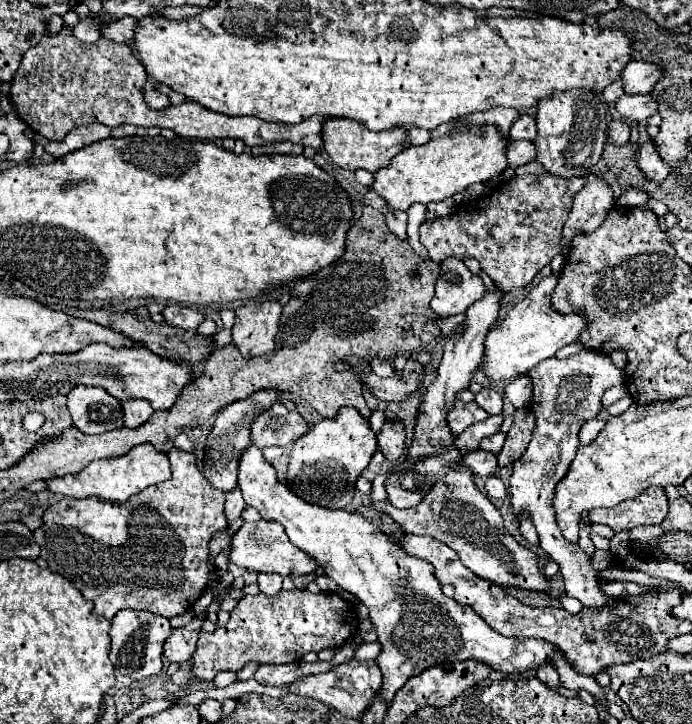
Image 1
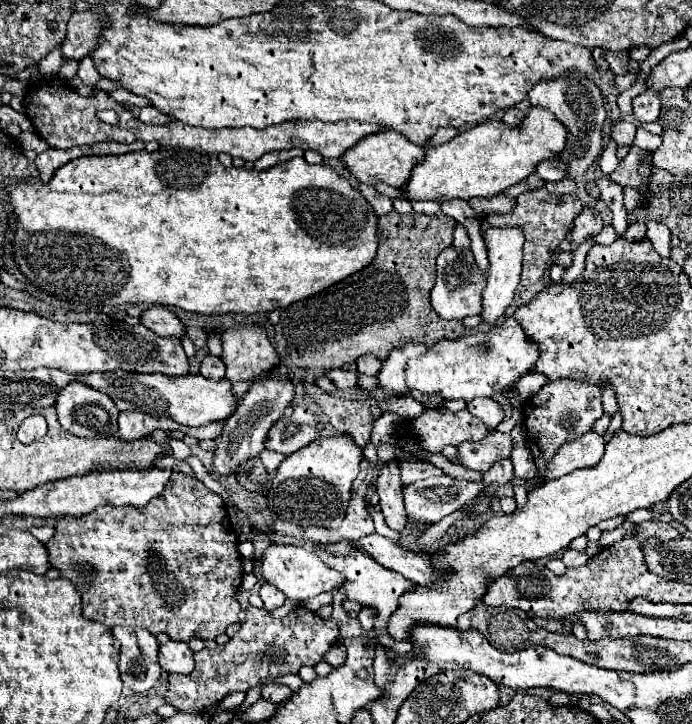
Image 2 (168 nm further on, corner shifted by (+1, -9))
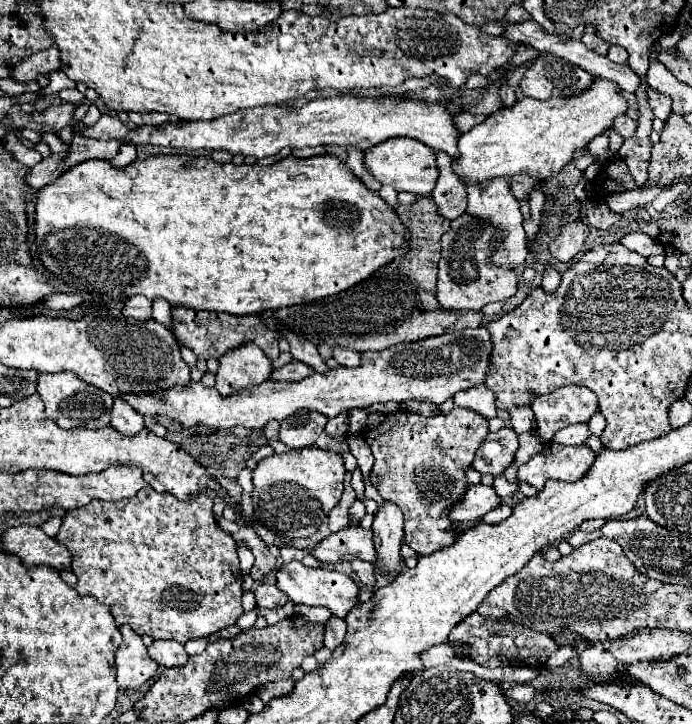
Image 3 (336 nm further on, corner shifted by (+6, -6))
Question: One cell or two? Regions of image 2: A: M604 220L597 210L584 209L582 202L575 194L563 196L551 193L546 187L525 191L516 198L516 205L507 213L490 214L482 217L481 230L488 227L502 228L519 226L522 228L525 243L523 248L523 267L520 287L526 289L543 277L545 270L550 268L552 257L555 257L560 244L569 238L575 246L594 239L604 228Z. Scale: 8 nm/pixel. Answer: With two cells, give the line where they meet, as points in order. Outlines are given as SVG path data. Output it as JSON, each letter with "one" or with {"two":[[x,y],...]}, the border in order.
{"A":{"two":[[583,208],[572,221],[572,227],[568,233],[569,237]]}}

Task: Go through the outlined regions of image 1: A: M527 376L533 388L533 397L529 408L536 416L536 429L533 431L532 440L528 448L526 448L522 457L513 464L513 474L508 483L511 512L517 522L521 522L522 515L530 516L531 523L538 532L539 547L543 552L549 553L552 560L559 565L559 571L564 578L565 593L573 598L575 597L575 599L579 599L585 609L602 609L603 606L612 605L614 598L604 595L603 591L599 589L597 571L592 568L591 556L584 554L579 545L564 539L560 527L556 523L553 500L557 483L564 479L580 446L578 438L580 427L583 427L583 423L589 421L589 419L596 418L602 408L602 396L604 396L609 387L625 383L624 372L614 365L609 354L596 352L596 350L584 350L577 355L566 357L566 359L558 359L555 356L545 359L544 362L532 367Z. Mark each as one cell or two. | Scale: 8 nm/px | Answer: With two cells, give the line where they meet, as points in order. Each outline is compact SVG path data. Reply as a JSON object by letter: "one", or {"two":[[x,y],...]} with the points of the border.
{"A":"one"}

